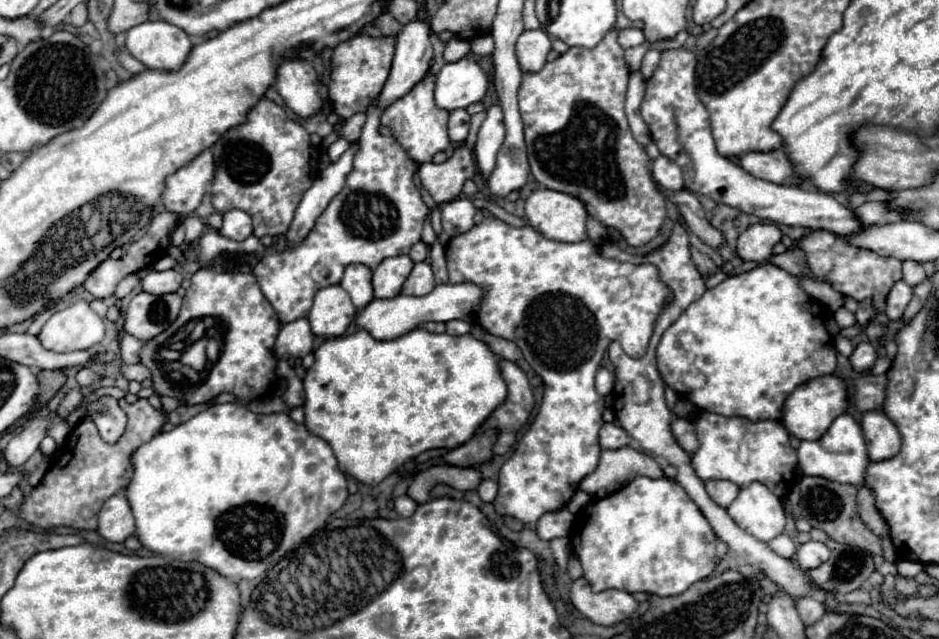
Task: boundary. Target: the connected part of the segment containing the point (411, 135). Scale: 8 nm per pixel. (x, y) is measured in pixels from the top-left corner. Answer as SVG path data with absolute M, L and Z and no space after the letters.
M426 76L422 82L418 82L410 94L394 102L390 108L384 110L380 116L380 124L390 128L396 140L406 148L412 160L416 162L430 162L432 156L440 150L448 148L448 112L436 108L434 104L434 76Z

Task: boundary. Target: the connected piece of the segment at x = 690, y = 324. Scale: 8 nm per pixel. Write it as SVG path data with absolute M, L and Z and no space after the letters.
M768 264L768 266L758 266L754 270L736 274L736 276L728 276L722 284L706 290L702 294L700 300L696 300L694 304L690 304L686 308L686 312L682 312L682 316L664 332L660 344L658 344L658 370L664 378L664 382L682 398L690 400L692 404L696 404L698 408L706 410L706 412L714 412L714 414L722 414L722 416L742 416L748 418L752 422L758 420L782 420L782 406L786 402L786 398L794 392L796 386L800 386L802 382L808 382L810 378L818 378L818 376L826 376L832 374L836 370L836 352L832 348L832 338L824 328L824 318L820 316L820 312L814 310L814 300L798 286L798 278L788 274L786 270Z

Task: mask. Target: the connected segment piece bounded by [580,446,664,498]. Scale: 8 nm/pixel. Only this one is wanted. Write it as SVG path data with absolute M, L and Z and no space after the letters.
M630 446L618 450L602 450L598 468L580 482L580 490L586 490L594 498L602 498L626 486L636 476L662 478L664 472L652 456Z

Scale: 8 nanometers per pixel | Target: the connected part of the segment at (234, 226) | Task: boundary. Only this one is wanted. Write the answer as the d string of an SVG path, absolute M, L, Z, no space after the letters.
M230 210L224 212L224 226L220 228L220 232L232 240L246 240L252 234L252 220L246 212L242 210Z

